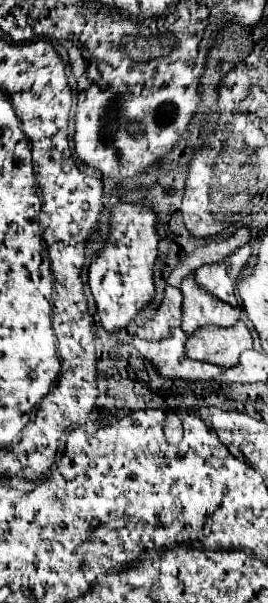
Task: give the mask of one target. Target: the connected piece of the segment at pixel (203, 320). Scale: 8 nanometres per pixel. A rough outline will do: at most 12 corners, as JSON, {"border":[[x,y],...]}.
{"border":[[182,282],[182,330],[234,326],[242,308]]}

